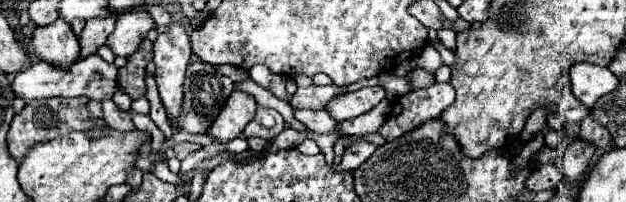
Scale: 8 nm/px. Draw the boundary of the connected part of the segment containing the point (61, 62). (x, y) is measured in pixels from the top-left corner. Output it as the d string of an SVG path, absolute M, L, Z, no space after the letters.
M57 18L45 28L35 28L33 50L41 60L47 60L59 68L67 68L79 58L79 40L69 22Z

